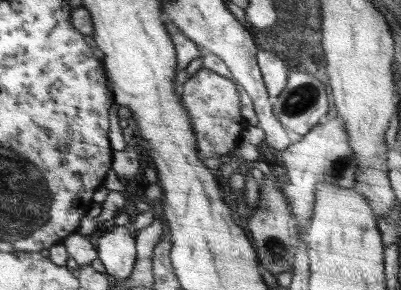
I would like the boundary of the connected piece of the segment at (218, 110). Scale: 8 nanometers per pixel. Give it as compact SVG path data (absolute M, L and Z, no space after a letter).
M202 67L190 76L180 90L184 109L188 111L189 119L192 121L197 157L218 159L231 155L246 127L240 113L238 87L230 79Z

